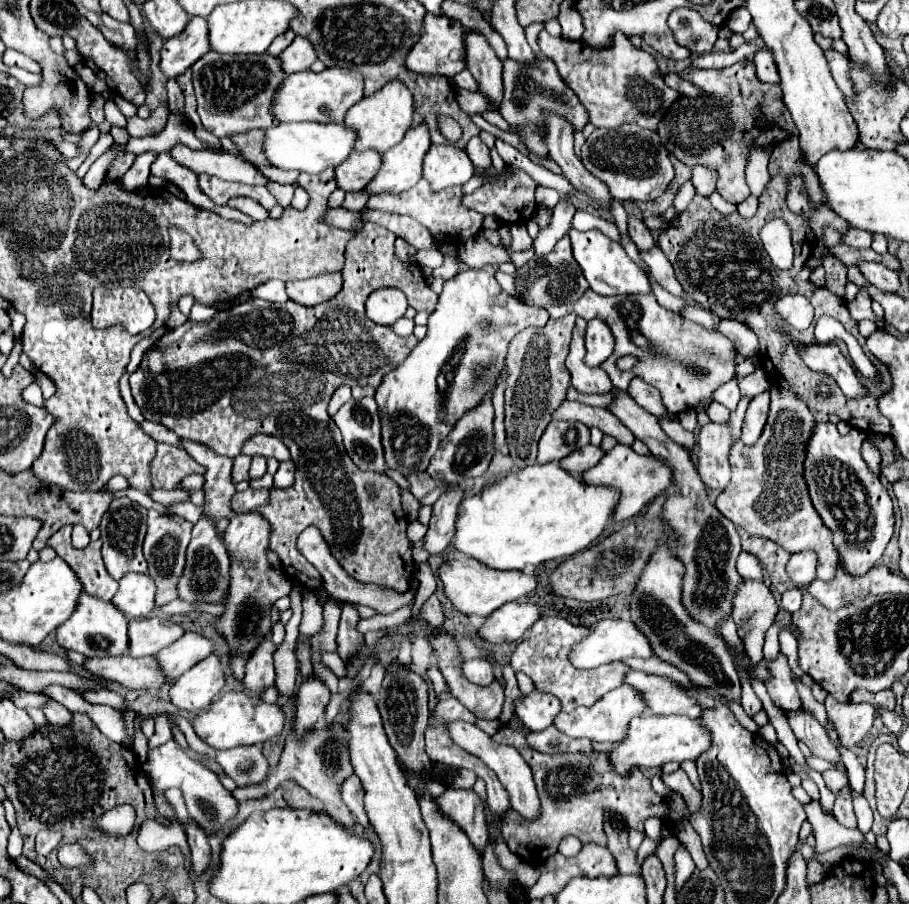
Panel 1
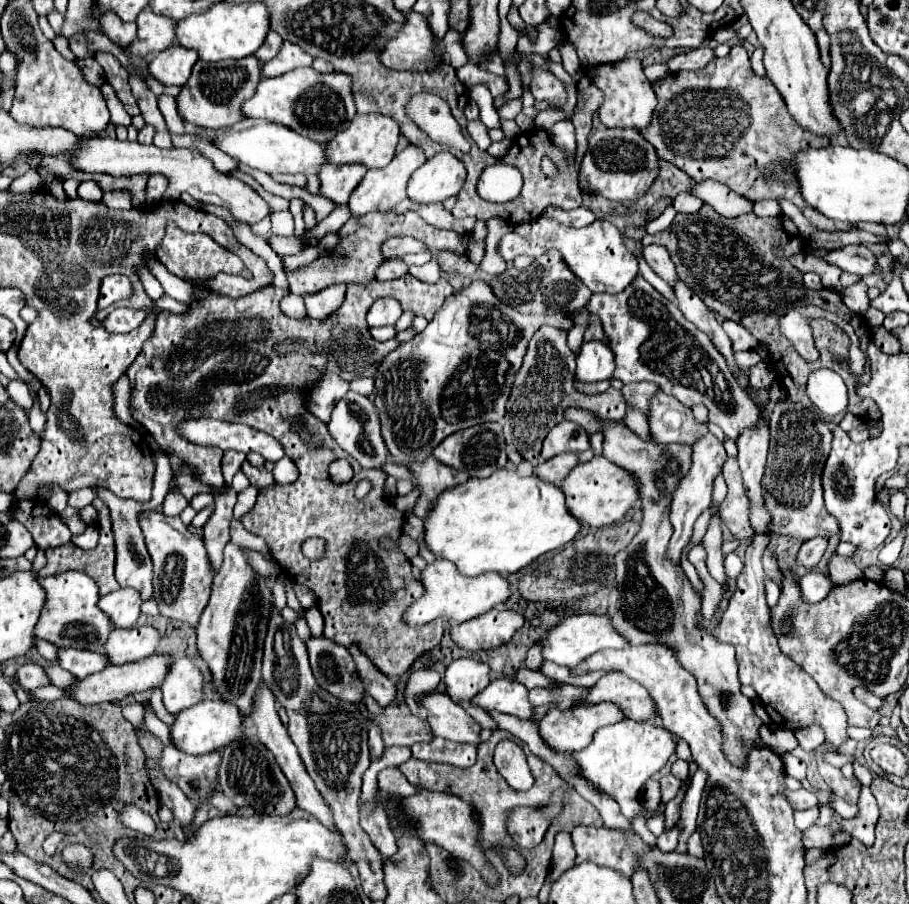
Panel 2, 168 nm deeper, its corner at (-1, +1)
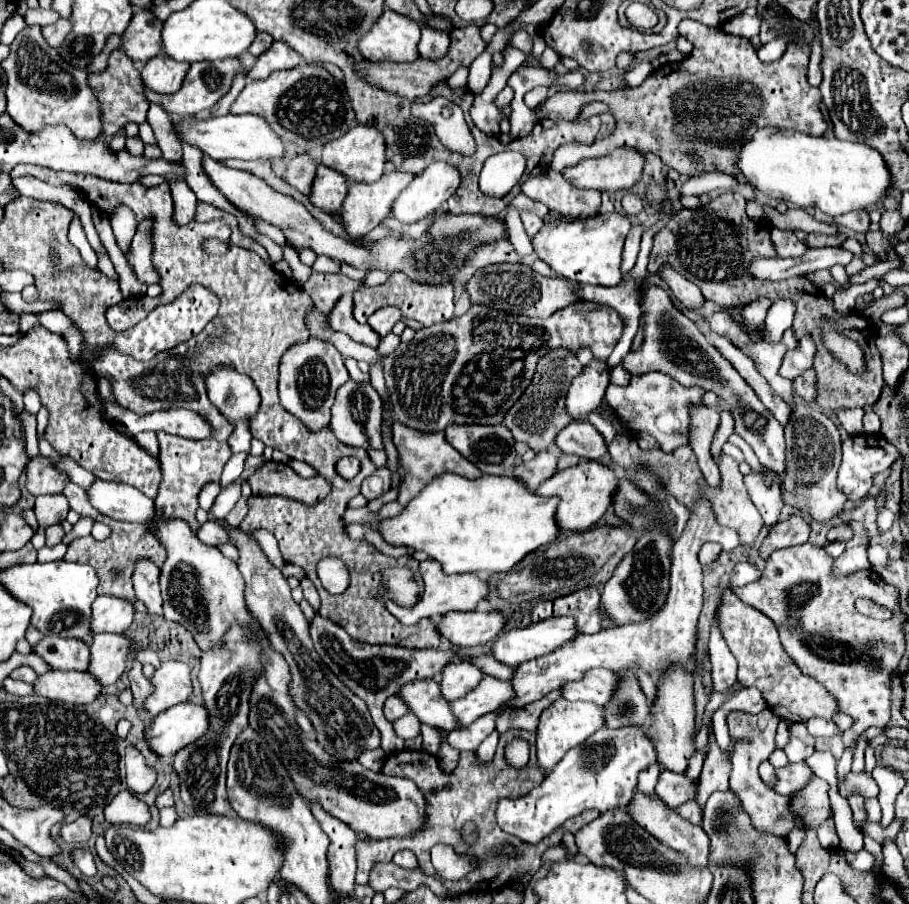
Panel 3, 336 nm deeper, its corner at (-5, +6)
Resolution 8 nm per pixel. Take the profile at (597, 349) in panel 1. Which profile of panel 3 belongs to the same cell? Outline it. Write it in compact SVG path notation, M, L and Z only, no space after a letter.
M593 358L583 368L583 372L577 378L573 378L569 392L567 392L569 414L581 420L581 416L587 416L601 404L605 396L605 388L609 384L609 372L611 368L607 360L599 362L599 358Z

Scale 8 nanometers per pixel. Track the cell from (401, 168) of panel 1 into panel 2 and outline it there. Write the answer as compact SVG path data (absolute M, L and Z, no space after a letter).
M407 145L401 153L397 153L393 157L393 161L383 167L383 171L367 171L363 181L357 185L357 189L351 193L351 199L349 199L349 211L353 217L361 217L361 215L367 215L371 211L391 211L399 201L405 199L405 189L407 189L407 183L409 183L409 177L413 175L415 169L419 169L423 163L425 163L425 155L423 151L419 151L419 147L411 147Z

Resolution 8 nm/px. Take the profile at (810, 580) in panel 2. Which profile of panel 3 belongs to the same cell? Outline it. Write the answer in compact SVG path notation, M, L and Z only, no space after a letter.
M855 546L845 550L841 556L837 556L833 560L831 566L831 576L833 578L841 578L843 574L853 574L857 570L865 570L869 568L869 560L867 560L867 548L865 546Z

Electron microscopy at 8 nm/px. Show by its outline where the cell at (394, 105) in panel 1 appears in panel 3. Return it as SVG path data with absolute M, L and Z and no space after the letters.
M357 124L345 136L323 146L321 162L329 168L343 172L351 182L375 182L383 176L385 160L387 160L385 152L387 152L387 146L383 146L383 134L379 134L379 130L371 126Z

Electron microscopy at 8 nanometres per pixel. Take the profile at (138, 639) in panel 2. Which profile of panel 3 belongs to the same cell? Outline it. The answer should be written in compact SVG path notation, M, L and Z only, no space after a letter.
M95 634L91 638L91 666L89 672L99 678L103 686L115 684L127 670L127 658L135 640L127 634Z

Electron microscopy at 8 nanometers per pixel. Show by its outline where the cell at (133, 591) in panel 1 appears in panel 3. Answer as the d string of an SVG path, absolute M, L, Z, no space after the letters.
M97 596L97 600L93 602L91 630L95 634L99 632L121 634L131 626L133 616L135 616L133 602L115 596Z

